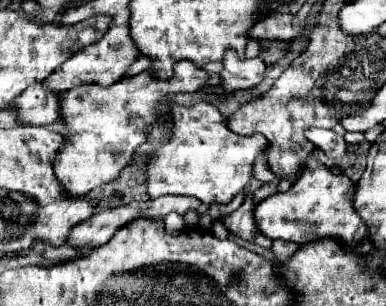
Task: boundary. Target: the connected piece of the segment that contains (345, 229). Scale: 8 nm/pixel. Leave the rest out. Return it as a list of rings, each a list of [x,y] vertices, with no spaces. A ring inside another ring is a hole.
[[[307,158],[291,190],[275,192],[257,202],[253,212],[255,224],[259,232],[271,240],[281,238],[297,244],[307,244],[319,238],[335,238],[347,248],[353,248],[367,234],[367,226],[363,226],[363,220],[359,220],[355,210],[351,210],[353,190],[355,186],[345,174],[333,174],[315,158]]]

